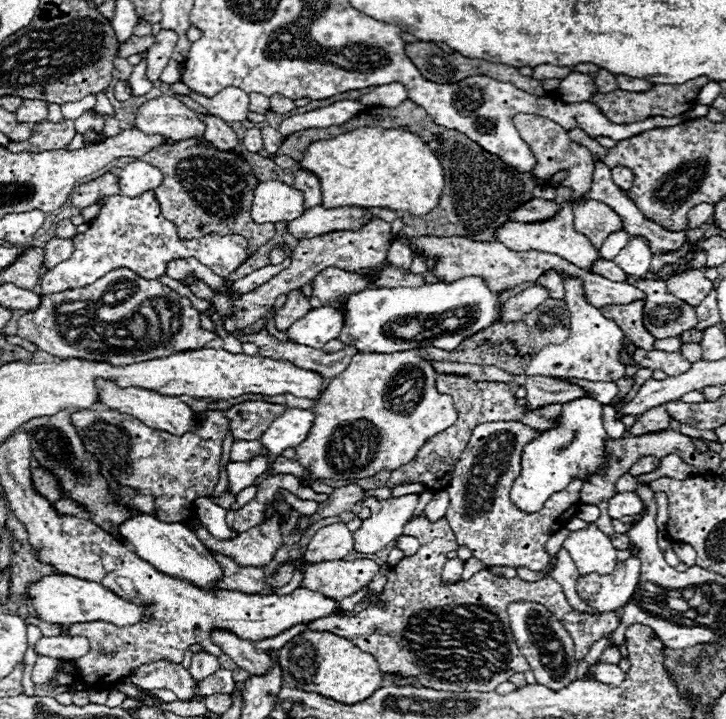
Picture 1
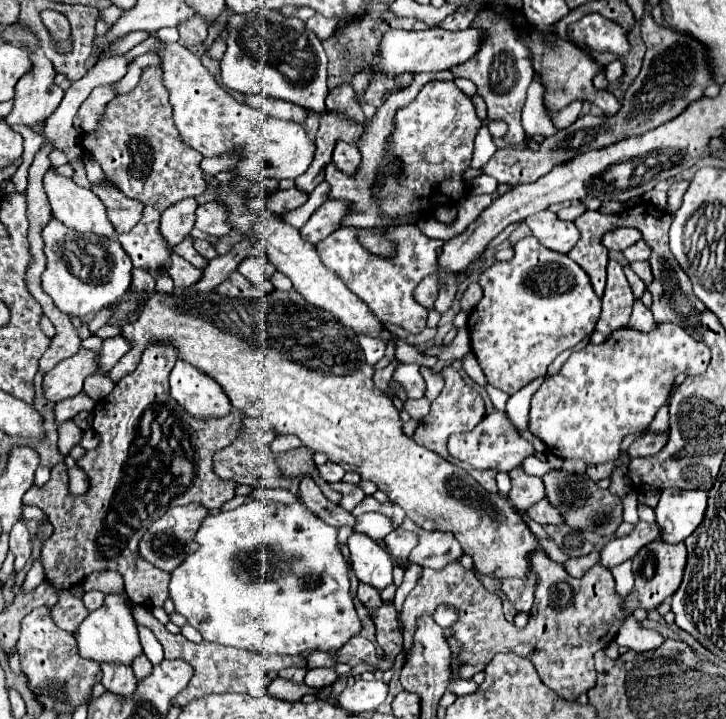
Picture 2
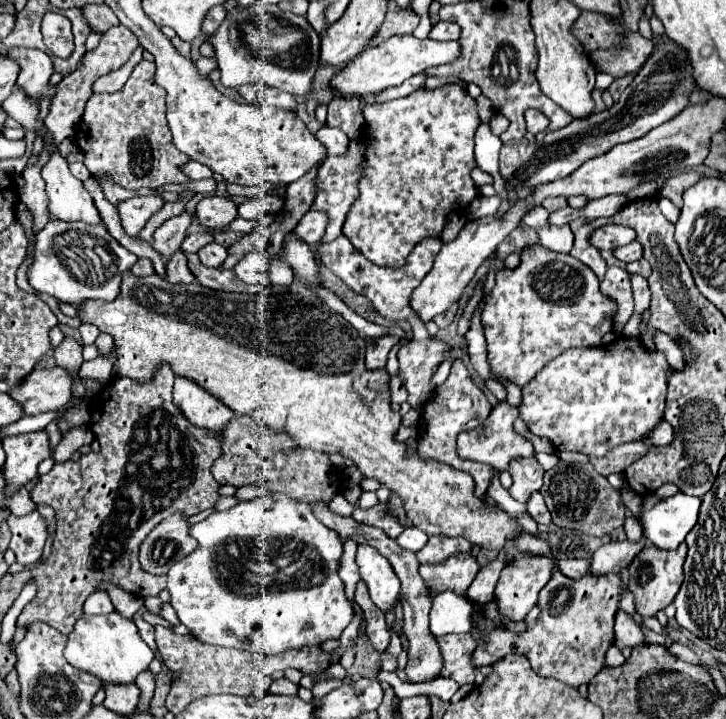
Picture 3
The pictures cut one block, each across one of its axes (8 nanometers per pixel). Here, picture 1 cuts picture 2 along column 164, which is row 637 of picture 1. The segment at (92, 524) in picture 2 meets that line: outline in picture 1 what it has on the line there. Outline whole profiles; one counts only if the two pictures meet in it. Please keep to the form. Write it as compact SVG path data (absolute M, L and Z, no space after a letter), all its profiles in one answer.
M418 516L404 526L404 534L418 538L420 550L414 556L400 560L390 570L376 606L370 606L356 616L336 614L308 624L312 630L326 630L336 636L344 636L364 652L372 652L382 674L410 674L418 678L418 684L435 690L490 692L512 674L530 670L510 634L510 620L506 612L508 602L532 600L544 604L570 632L578 660L586 656L588 648L596 640L616 630L620 624L616 612L576 612L568 604L560 584L548 576L538 582L524 582L520 578L498 578L488 570L482 570L470 580L444 584L442 569L446 554L452 550L452 544L458 544L446 518L430 522L426 516Z

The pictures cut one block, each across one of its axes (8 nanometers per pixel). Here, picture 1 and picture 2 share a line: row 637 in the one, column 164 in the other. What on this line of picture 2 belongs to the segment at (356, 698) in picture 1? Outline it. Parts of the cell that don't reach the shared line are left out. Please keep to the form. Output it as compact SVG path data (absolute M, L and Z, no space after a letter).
M174 288L174 292L172 292L170 296L152 292L152 294L148 296L148 300L144 300L144 306L142 306L142 310L140 310L138 320L136 320L136 322L128 322L126 316L136 310L134 306L136 306L136 302L134 302L134 296L130 294L130 300L128 300L128 302L122 300L122 302L116 306L114 316L112 316L112 320L110 320L110 324L118 324L118 326L122 328L122 336L126 336L128 340L132 340L130 352L124 354L124 356L118 360L118 364L108 372L108 378L110 378L114 384L116 384L120 378L124 378L126 374L130 374L130 372L136 370L136 366L138 366L140 362L140 356L142 356L142 350L144 350L148 344L152 344L152 342L168 342L168 344L174 344L174 346L178 348L178 358L190 362L192 366L196 366L196 368L202 370L204 374L212 376L212 378L224 388L226 396L230 398L232 406L234 406L238 412L242 412L242 414L246 414L246 416L258 416L258 418L270 420L270 424L274 426L274 430L276 430L278 434L294 434L294 436L298 436L298 438L302 440L304 446L312 448L314 452L326 454L330 462L340 464L346 472L356 472L356 474L360 474L362 480L374 482L374 484L378 486L378 490L382 490L382 492L388 496L390 502L402 506L404 512L406 512L406 516L408 516L414 524L418 524L420 528L430 530L430 532L434 532L434 530L452 532L452 534L456 536L456 540L460 542L464 554L468 554L468 556L474 560L474 570L476 570L476 572L486 574L486 576L496 578L496 580L504 580L504 578L520 578L520 580L522 580L522 578L528 578L528 576L530 576L530 554L536 552L540 544L538 544L536 536L532 534L532 530L528 528L528 524L524 522L522 514L520 514L506 498L502 498L500 494L490 494L490 492L486 492L470 474L466 474L466 470L462 470L462 468L450 464L448 460L442 460L438 454L430 452L428 448L418 446L410 436L406 436L406 434L402 432L400 414L398 414L394 402L388 398L389 396L385 392L382 394L382 392L374 386L374 382L372 382L372 372L374 372L374 370L372 370L372 366L364 360L364 352L362 352L358 340L356 340L356 334L354 334L350 328L342 326L332 314L328 314L328 312L324 312L324 310L320 310L320 308L308 304L308 302L306 302L298 292L294 292L294 290L290 290L290 292L278 292L278 290L274 290L272 294L262 296L262 298L256 298L256 300L226 298L226 296L220 296L220 294L216 294L216 292L214 292L214 294L208 294L208 292L190 292L190 294L184 294L182 288Z

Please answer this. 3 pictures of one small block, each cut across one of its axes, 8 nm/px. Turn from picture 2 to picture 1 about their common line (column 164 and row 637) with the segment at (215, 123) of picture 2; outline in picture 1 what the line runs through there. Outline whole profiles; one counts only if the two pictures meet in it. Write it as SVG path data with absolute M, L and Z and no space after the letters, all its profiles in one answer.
M60 634L60 636L44 636L36 644L36 652L42 656L62 658L62 660L76 660L90 652L90 642L84 636Z

